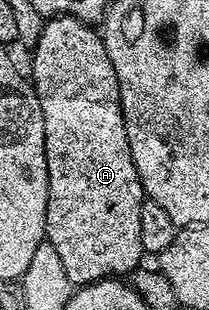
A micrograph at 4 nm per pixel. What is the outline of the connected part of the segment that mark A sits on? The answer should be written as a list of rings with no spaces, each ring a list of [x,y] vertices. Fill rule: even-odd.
[[[54,16],[45,20],[43,30],[39,34],[36,46],[31,49],[33,56],[33,76],[31,83],[37,92],[39,106],[43,110],[43,126],[45,127],[45,157],[47,158],[47,218],[45,219],[45,240],[55,246],[59,259],[63,261],[63,270],[67,270],[70,284],[94,284],[97,280],[125,278],[134,268],[142,263],[143,253],[139,242],[139,210],[141,203],[147,199],[141,189],[141,179],[135,170],[135,162],[131,158],[131,146],[127,142],[127,126],[123,122],[123,110],[119,98],[119,78],[115,78],[115,66],[111,66],[111,58],[107,58],[105,42],[100,31],[84,20],[76,20],[74,16]]]

